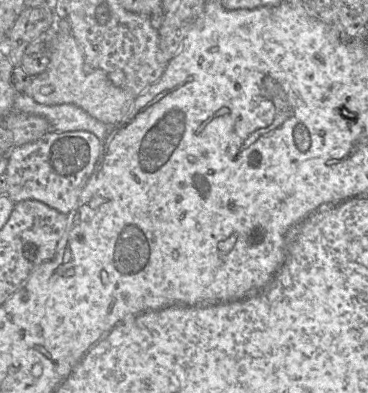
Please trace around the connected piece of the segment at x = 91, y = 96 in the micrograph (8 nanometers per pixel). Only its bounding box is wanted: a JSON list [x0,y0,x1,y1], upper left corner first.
[24,32,137,125]

